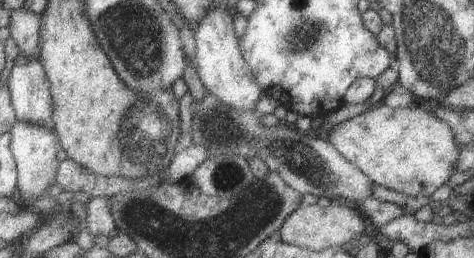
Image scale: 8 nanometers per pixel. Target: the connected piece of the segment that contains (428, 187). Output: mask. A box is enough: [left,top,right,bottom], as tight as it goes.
[323,101,458,198]

